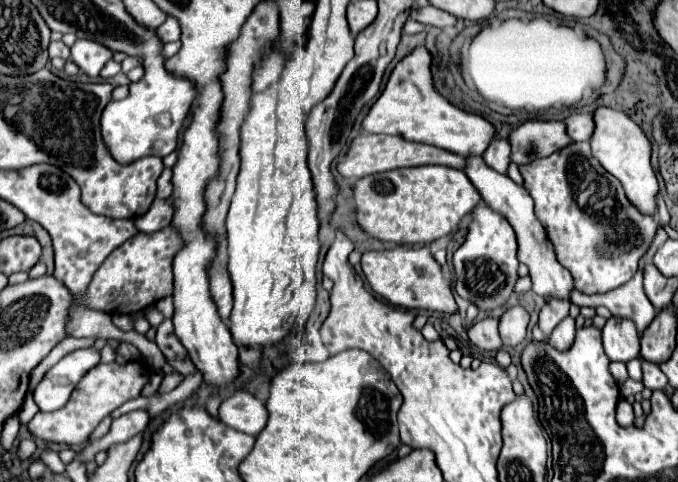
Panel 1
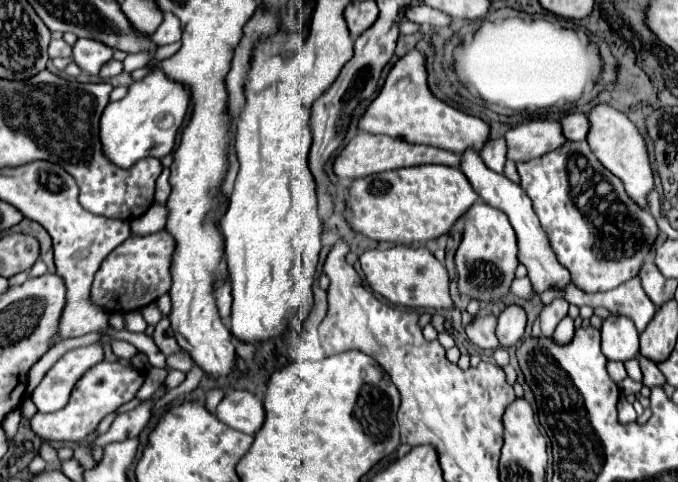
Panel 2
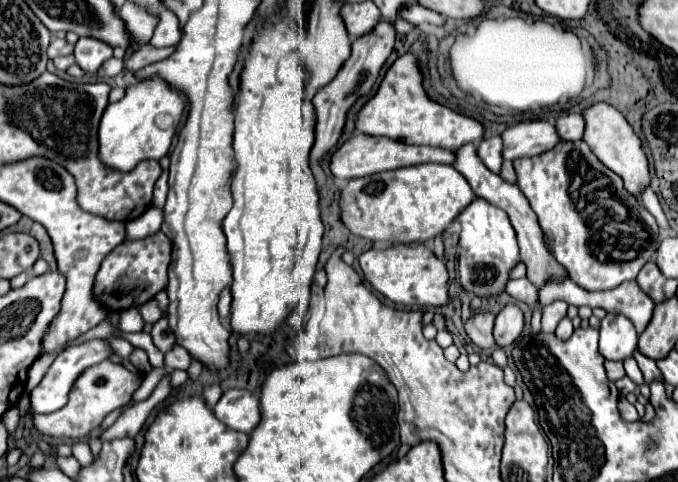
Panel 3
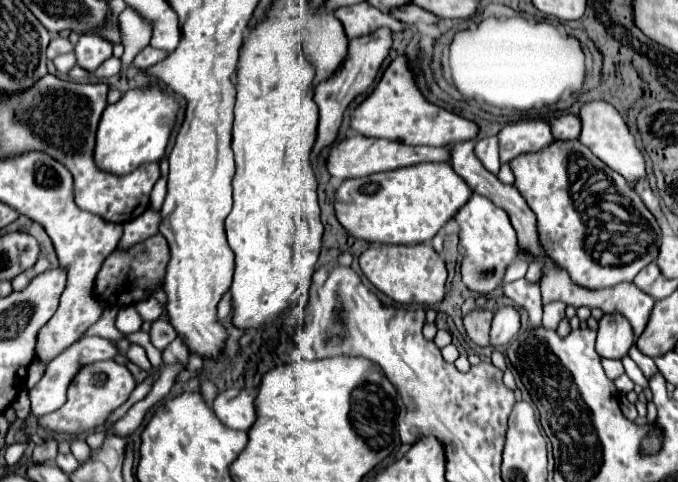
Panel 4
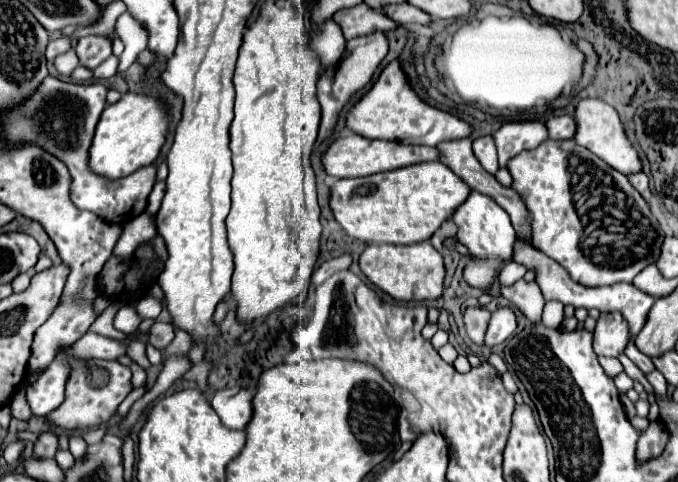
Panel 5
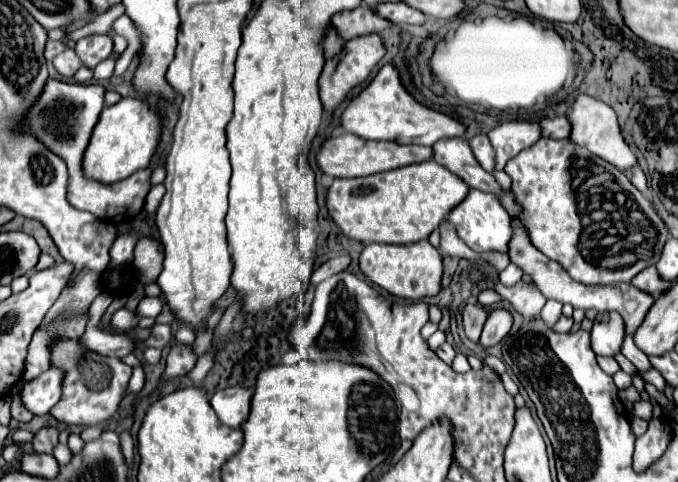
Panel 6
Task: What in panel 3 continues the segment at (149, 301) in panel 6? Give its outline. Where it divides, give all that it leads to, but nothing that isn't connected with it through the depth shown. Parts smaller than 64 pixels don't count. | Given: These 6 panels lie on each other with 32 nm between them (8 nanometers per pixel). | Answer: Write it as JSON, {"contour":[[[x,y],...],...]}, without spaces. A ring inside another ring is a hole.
{"contour":[[[150,300],[150,304],[142,304],[140,314],[142,314],[144,322],[150,322],[150,324],[156,324],[162,318],[162,312],[160,312],[156,300]]]}

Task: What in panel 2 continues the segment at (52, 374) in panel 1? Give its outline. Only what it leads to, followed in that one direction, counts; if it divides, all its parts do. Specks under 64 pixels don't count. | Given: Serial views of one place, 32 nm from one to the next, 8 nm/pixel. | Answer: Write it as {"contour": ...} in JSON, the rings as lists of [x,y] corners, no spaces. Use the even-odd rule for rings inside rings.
{"contour":[[[98,344],[66,352],[32,392],[38,412],[56,412],[66,406],[72,388],[94,364],[102,362],[104,350]]]}

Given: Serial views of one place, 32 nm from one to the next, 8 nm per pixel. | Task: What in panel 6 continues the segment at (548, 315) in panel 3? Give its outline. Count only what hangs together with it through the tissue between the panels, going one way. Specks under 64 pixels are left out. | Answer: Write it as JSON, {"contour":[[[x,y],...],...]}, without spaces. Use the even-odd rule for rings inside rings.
{"contour":[[[547,300],[546,304],[541,310],[541,319],[545,322],[548,328],[552,328],[559,320],[562,314],[563,304],[555,300]]]}

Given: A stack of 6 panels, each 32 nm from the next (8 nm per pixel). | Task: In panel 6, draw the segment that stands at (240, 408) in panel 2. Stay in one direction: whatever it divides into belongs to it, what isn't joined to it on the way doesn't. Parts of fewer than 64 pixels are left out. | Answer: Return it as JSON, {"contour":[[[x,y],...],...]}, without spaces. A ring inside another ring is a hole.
{"contour":[[[242,386],[218,390],[210,398],[214,412],[230,428],[242,428],[242,424],[248,420],[250,414],[250,402],[252,402],[252,392]]]}

